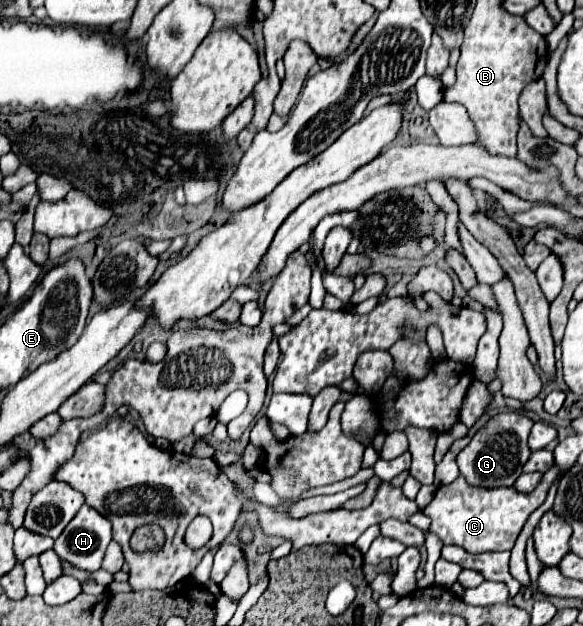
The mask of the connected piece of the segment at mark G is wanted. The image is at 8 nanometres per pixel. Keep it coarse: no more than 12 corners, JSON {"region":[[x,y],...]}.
{"region":[[493,416],[457,454],[473,486],[513,486],[533,420]]}

